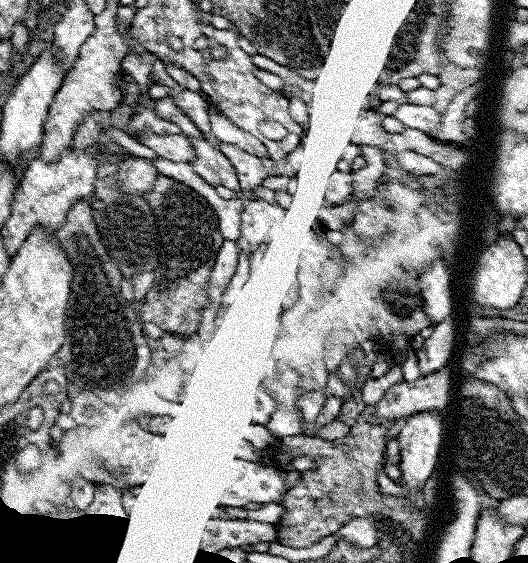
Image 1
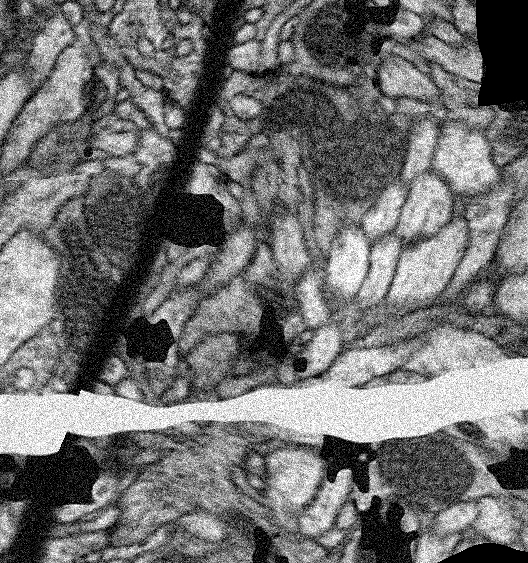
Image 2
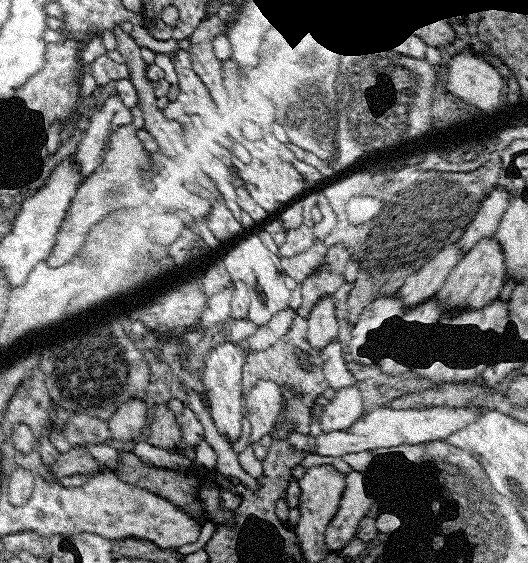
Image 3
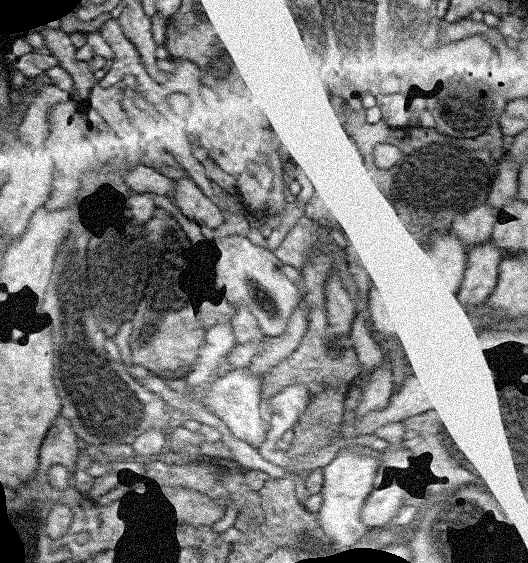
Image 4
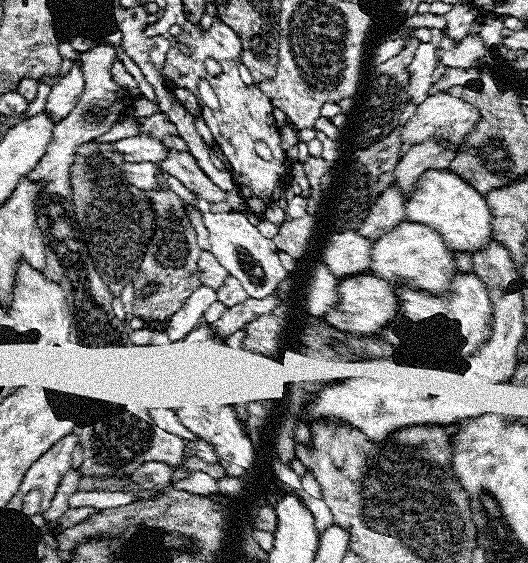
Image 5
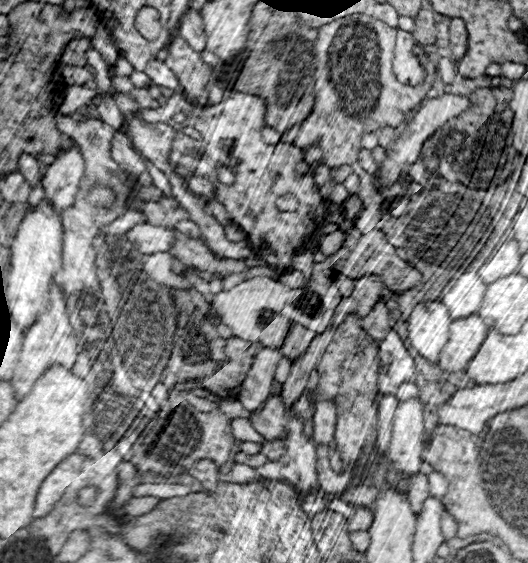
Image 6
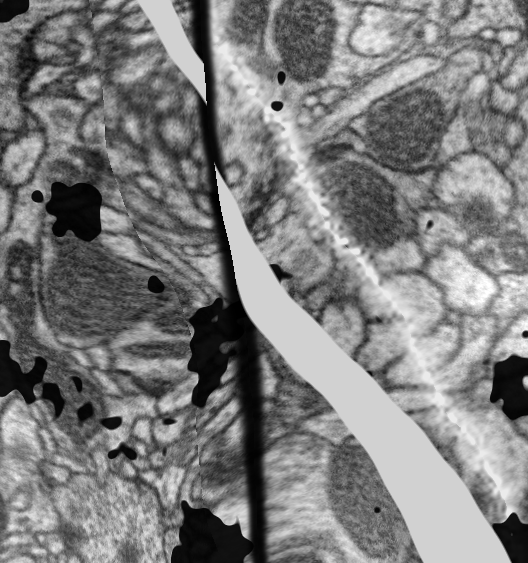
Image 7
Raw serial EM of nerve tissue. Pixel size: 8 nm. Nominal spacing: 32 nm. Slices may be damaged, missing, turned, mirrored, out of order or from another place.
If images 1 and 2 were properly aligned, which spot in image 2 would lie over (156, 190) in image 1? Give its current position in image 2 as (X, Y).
(143, 172)

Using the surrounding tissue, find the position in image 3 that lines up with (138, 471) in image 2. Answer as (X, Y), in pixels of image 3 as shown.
(219, 518)

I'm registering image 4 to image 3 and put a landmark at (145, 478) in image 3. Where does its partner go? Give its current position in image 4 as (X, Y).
(171, 476)

